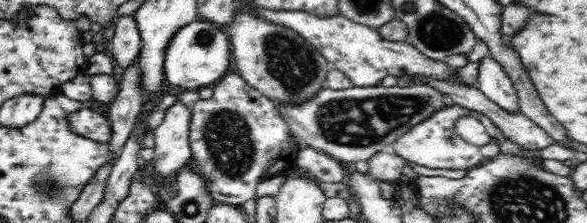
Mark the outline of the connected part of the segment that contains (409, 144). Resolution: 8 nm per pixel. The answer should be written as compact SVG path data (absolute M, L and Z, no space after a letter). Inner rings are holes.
M452 104L450 107L438 110L432 117L425 119L421 124L415 125L406 133L403 133L394 143L391 143L389 150L392 154L396 154L406 160L407 163L412 162L422 167L468 170L476 165L480 159L484 159L484 157L496 157L501 152L497 142L503 138L505 137L503 137L502 132L494 126L494 122L489 117L458 104ZM468 116L484 124L488 135L493 137L490 143L486 143L486 145L472 145L456 133L456 122L461 117Z

